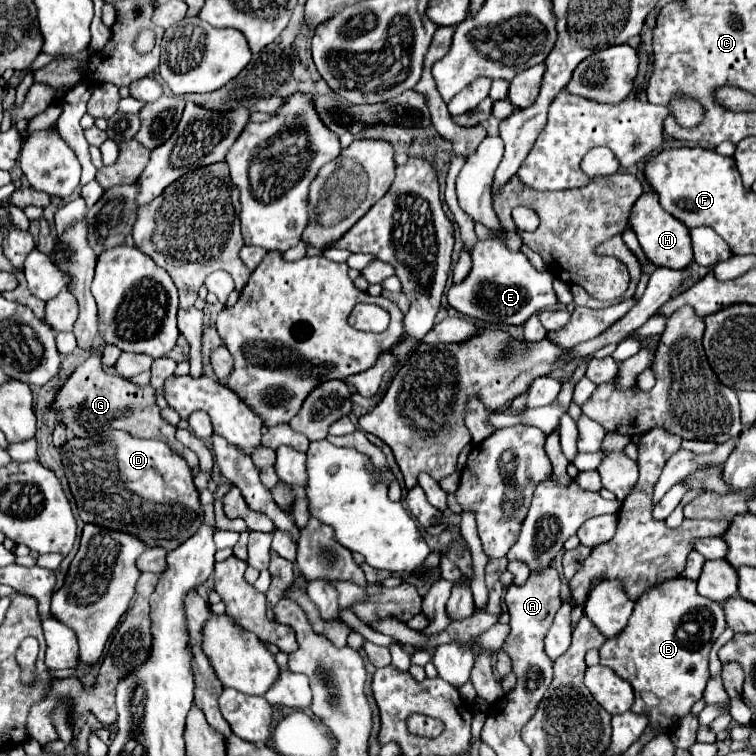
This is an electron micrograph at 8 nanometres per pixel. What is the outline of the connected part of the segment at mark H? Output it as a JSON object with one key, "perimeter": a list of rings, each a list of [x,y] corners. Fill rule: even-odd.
{"perimeter":[[[645,192],[639,196],[639,200],[633,204],[631,208],[631,216],[629,216],[629,228],[637,234],[639,244],[645,252],[645,256],[649,258],[649,262],[653,262],[655,266],[665,266],[671,270],[683,270],[689,266],[689,262],[693,260],[693,250],[691,250],[691,238],[689,238],[689,230],[687,226],[683,226],[679,220],[675,220],[675,216],[667,214],[655,192]]]}

